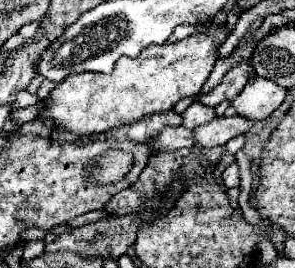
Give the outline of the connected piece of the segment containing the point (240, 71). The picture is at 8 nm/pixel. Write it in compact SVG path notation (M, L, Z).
M241 62L237 64L235 68L231 68L225 76L223 76L223 82L217 84L213 90L205 92L205 94L199 94L197 100L201 104L207 104L207 106L217 106L221 104L223 100L233 100L247 84L247 74L251 70L251 64L249 62Z

